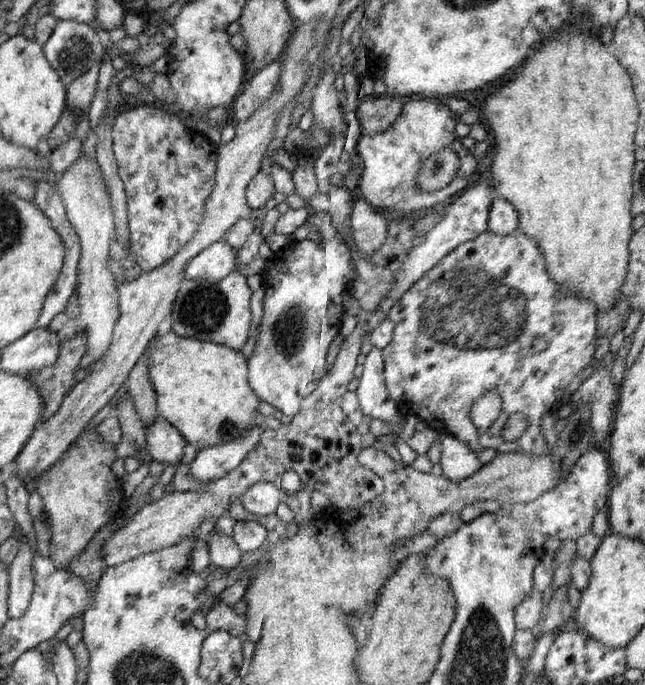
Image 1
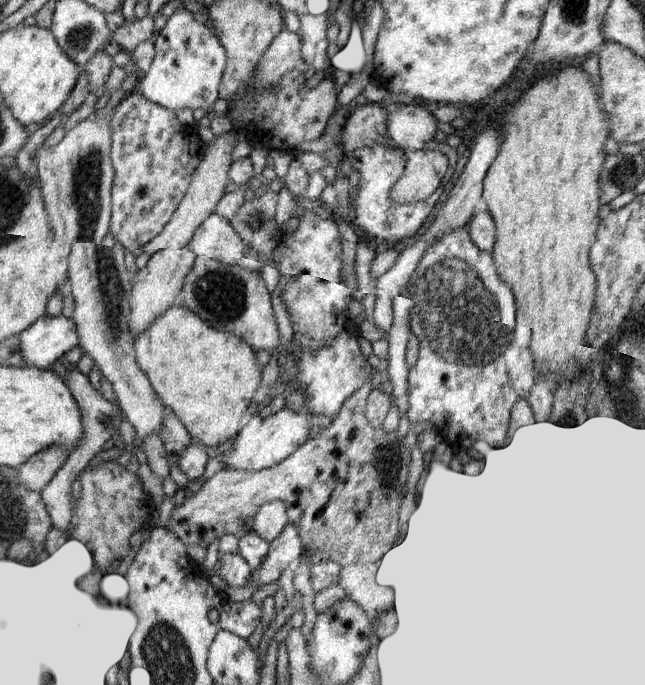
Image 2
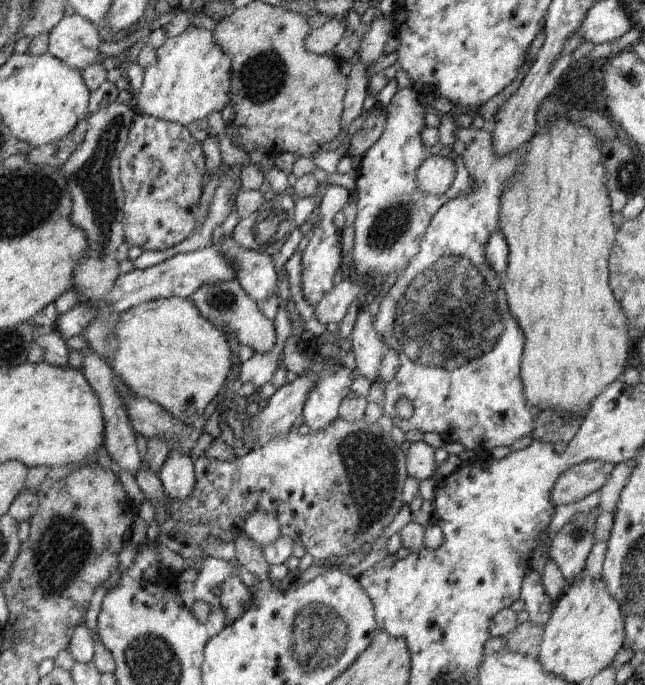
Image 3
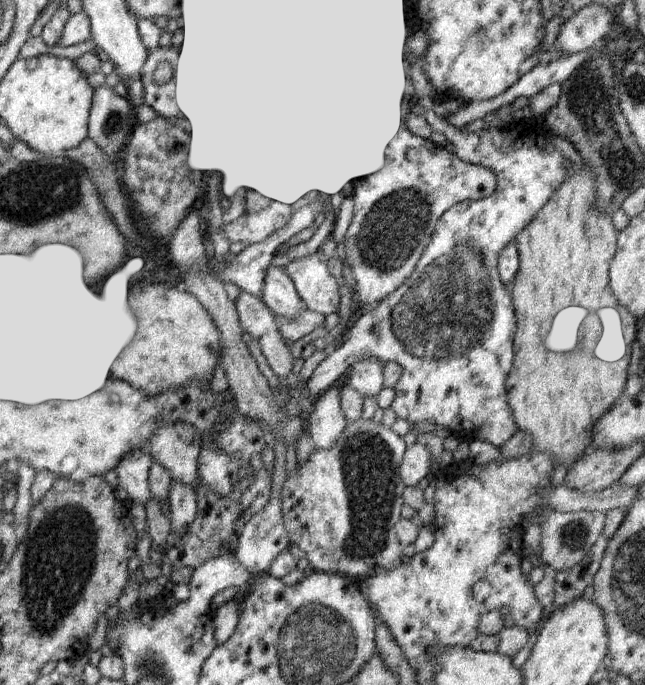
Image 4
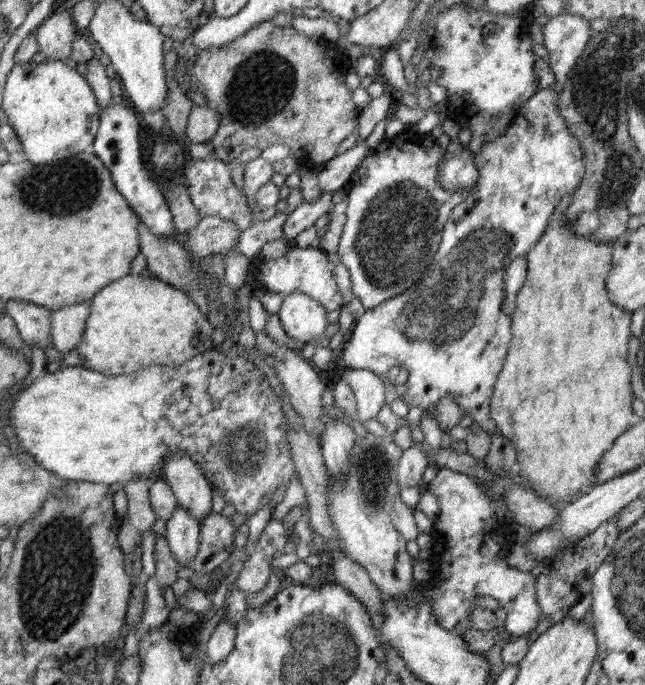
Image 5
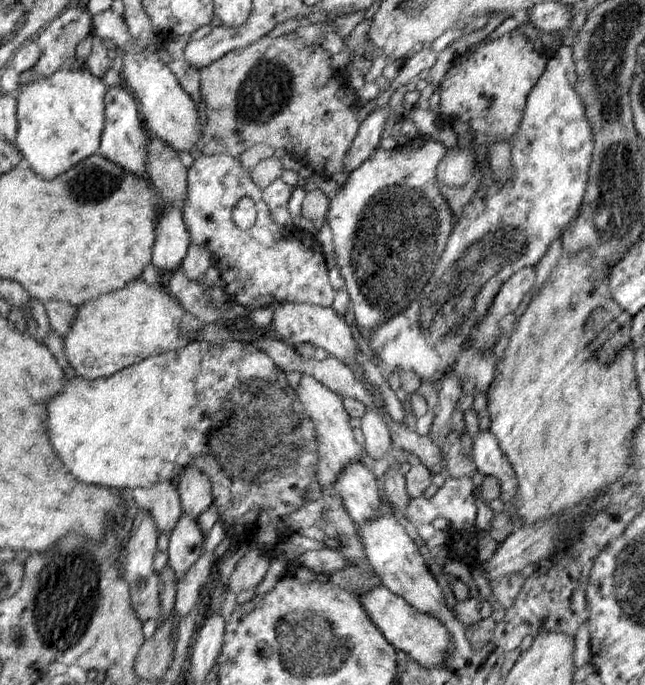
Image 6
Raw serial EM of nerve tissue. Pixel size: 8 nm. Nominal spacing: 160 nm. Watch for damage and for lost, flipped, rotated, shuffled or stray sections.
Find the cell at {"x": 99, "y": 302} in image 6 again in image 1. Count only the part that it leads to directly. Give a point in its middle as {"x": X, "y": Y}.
{"x": 205, "y": 390}

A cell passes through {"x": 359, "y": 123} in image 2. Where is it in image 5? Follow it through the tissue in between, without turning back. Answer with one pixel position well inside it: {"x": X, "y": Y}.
{"x": 271, "y": 86}

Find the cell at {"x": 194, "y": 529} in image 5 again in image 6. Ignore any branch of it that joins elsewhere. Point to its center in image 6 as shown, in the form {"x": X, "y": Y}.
{"x": 186, "y": 546}

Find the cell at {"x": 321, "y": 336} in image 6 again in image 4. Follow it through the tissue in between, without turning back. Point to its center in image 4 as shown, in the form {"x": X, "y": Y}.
{"x": 279, "y": 293}

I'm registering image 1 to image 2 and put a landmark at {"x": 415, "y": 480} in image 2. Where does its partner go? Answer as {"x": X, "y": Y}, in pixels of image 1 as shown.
{"x": 391, "y": 453}

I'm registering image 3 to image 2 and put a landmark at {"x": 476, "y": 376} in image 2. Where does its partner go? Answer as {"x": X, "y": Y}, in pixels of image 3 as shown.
{"x": 470, "y": 378}

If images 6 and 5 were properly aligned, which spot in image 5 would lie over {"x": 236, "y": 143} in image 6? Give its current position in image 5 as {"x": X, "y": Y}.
{"x": 234, "y": 142}

